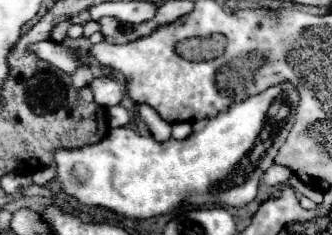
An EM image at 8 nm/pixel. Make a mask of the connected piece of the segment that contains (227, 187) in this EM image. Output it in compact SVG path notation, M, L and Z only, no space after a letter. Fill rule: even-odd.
M290 82L232 104L216 118L192 124L192 134L184 140L158 142L140 136L132 128L110 128L98 144L80 150L58 150L54 166L62 190L86 206L104 206L126 218L152 218L168 214L182 204L244 206L256 198L262 174L274 164L296 120L298 90ZM286 104L290 114L286 118Z

